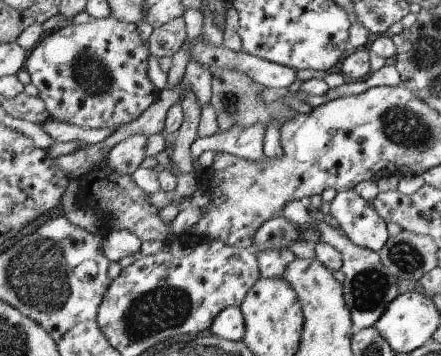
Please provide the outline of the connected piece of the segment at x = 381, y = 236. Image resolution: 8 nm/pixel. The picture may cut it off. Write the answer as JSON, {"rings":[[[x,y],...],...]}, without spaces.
{"rings":[[[341,190],[334,199],[330,202],[330,210],[333,217],[335,217],[341,230],[352,240],[357,246],[367,248],[373,251],[380,251],[387,240],[389,240],[389,233],[387,232],[387,222],[383,220],[373,208],[371,208],[371,201],[363,199],[357,192],[351,190]]]}

